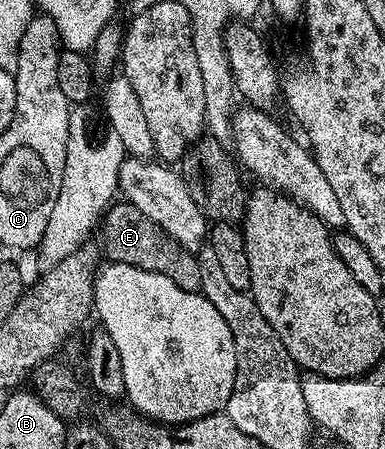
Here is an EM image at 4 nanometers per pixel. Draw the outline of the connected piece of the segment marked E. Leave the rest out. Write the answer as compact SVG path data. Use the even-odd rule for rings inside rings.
M114 202L105 210L99 225L99 247L106 257L114 264L135 266L139 270L151 270L155 274L163 274L163 278L171 278L175 286L188 292L200 292L199 262L196 255L189 252L167 230L155 226L147 214L139 214L135 206L128 202ZM121 203L121 204L120 204Z

